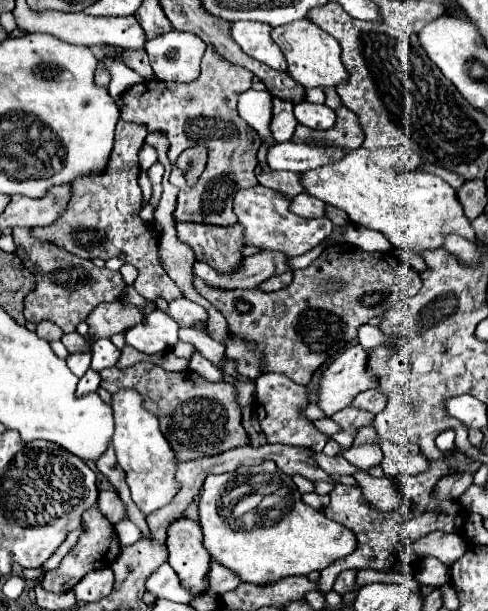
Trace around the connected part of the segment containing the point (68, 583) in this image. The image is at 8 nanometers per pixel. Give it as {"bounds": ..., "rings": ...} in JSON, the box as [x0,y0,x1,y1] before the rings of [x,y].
{"bounds":[42,504,120,594],"rings":[[[94,504],[90,510],[84,512],[82,524],[86,524],[86,532],[80,536],[78,544],[64,556],[64,560],[60,562],[60,566],[58,566],[56,570],[46,572],[46,576],[42,578],[42,588],[44,588],[46,592],[60,594],[60,592],[72,590],[88,572],[100,570],[100,568],[108,568],[108,566],[116,560],[116,556],[120,554],[120,542],[118,542],[116,530],[114,530],[114,526],[100,514],[98,504]]]}

